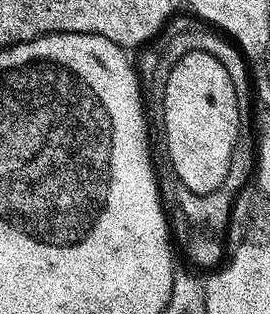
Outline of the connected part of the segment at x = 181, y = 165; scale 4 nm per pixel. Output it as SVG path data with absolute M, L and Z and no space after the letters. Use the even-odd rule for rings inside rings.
M187 57L167 85L167 137L171 137L171 154L174 171L192 189L209 190L219 181L224 182L229 172L227 157L231 154L233 136L233 102L231 82L227 73L211 61L211 57Z

